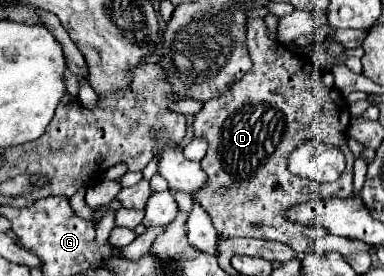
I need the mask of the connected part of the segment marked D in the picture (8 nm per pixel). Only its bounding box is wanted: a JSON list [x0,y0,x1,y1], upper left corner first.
[193,19,353,253]

